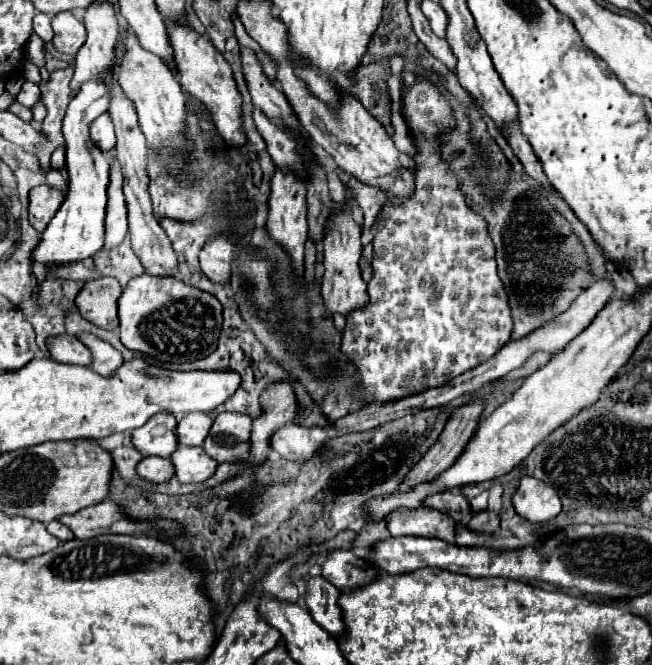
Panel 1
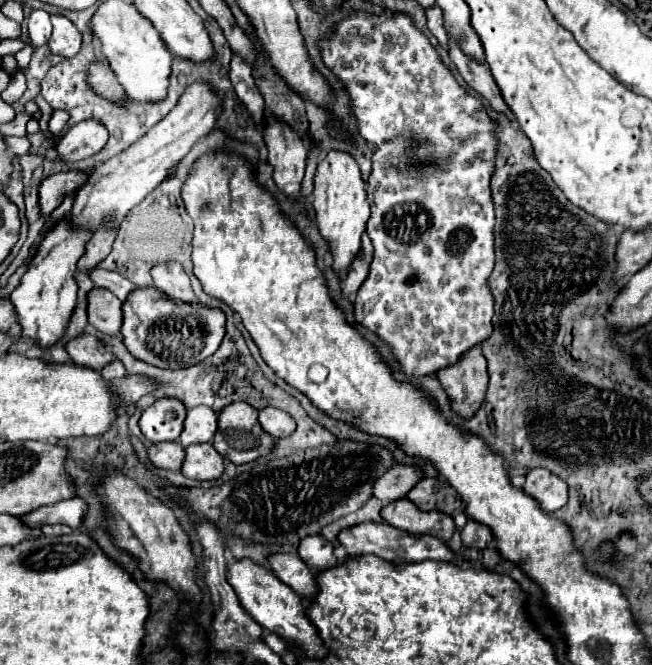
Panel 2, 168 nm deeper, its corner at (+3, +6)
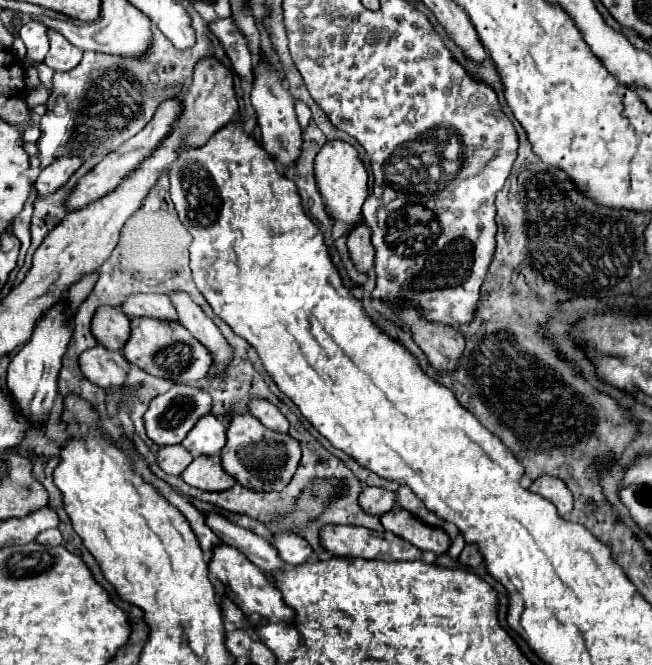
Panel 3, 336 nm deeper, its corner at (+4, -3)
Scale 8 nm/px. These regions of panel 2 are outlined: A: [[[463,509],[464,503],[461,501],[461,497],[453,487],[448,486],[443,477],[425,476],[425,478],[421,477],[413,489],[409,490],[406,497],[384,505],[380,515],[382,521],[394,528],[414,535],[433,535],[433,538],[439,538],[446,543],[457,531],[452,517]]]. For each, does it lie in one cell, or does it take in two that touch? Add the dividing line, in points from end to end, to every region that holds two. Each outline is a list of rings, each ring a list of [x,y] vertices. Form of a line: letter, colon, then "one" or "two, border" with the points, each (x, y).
A: two, border (405, 497), (422, 510), (434, 509), (452, 516)

